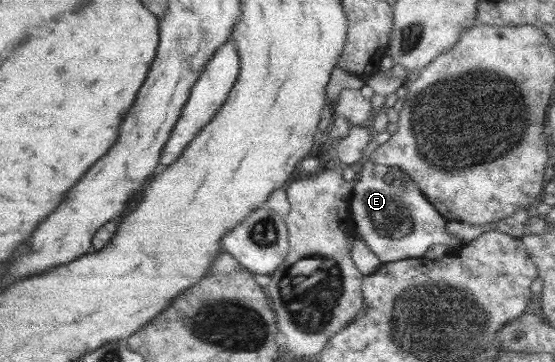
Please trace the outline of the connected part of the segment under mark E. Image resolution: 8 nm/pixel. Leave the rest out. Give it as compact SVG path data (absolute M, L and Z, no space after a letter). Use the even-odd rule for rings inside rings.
M367 161L360 178L352 183L350 213L361 241L381 263L420 258L433 245L448 246L450 252L460 249L462 239L450 235L448 221L428 202L413 178L399 167Z

